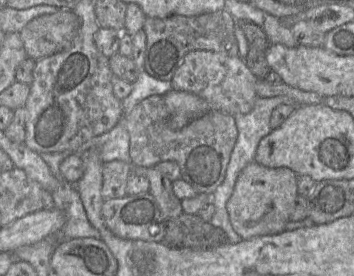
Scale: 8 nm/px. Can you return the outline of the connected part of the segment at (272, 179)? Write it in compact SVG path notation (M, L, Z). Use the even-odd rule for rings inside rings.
M256 161L249 162L237 177L226 210L233 230L242 239L278 234L285 230L298 195L297 174L287 167L270 168Z

